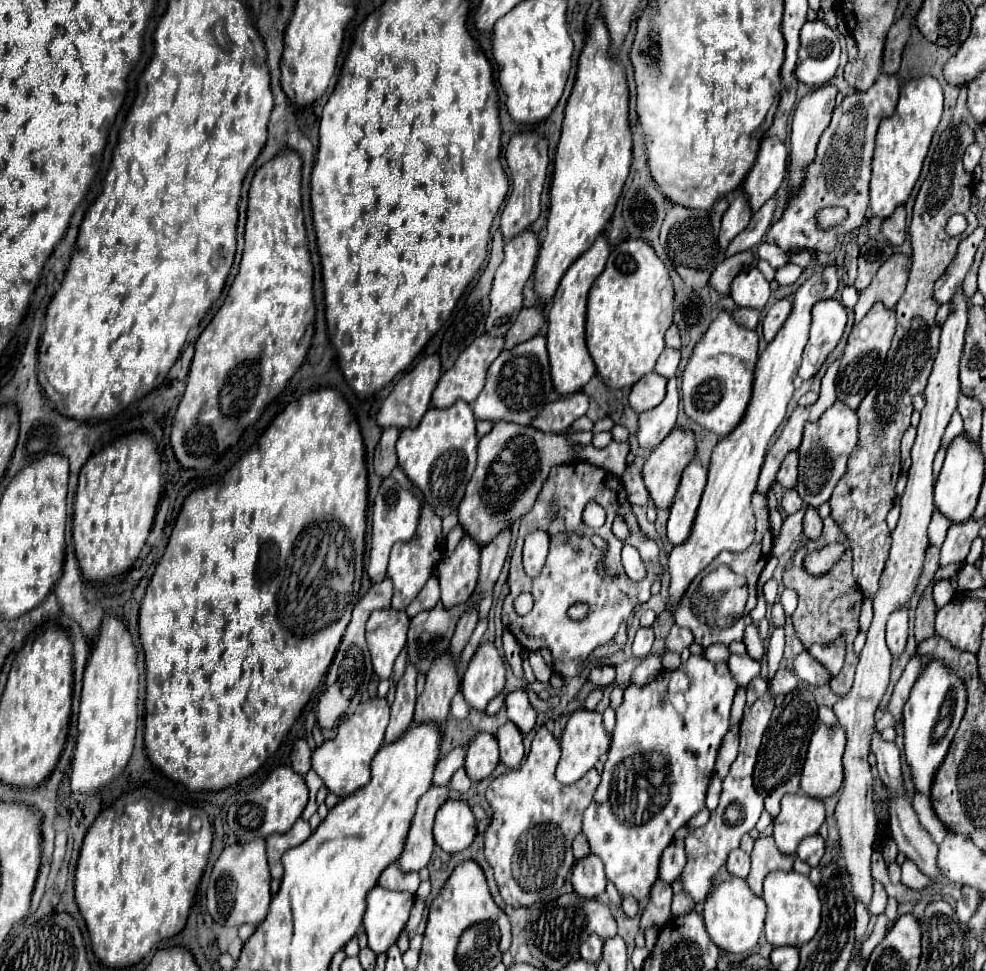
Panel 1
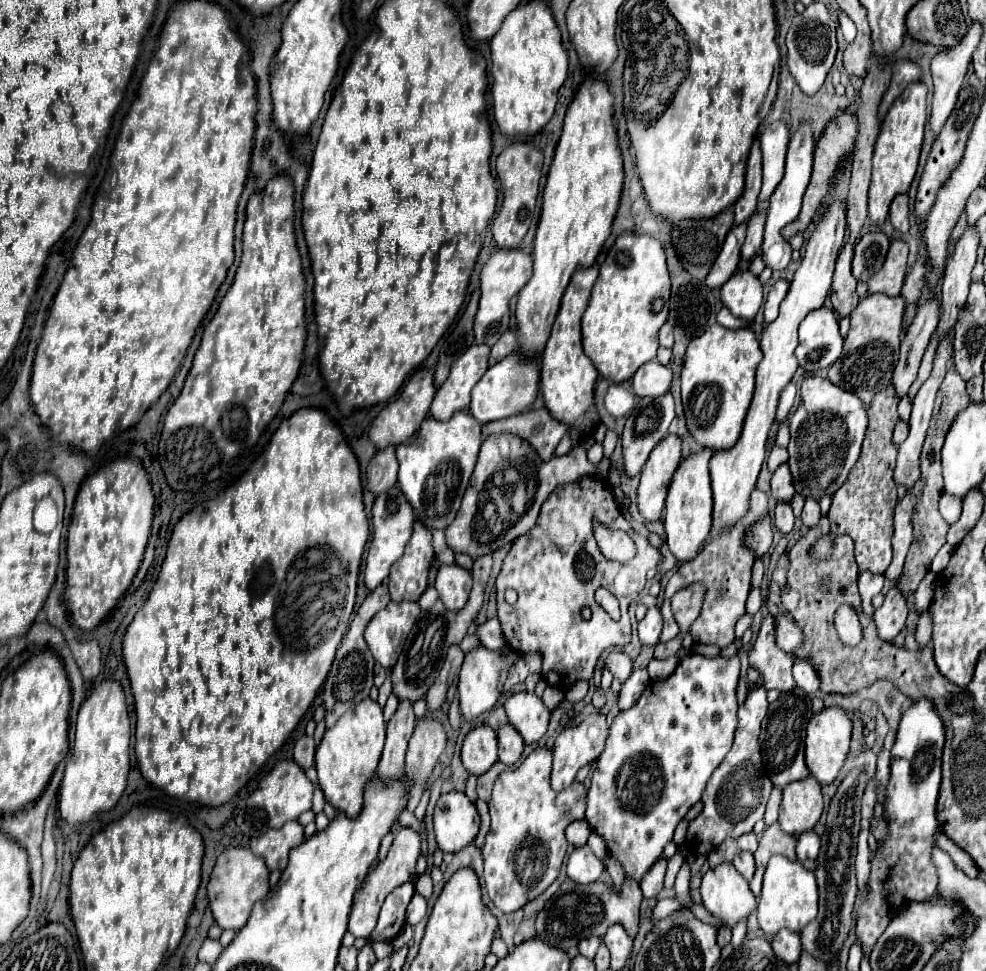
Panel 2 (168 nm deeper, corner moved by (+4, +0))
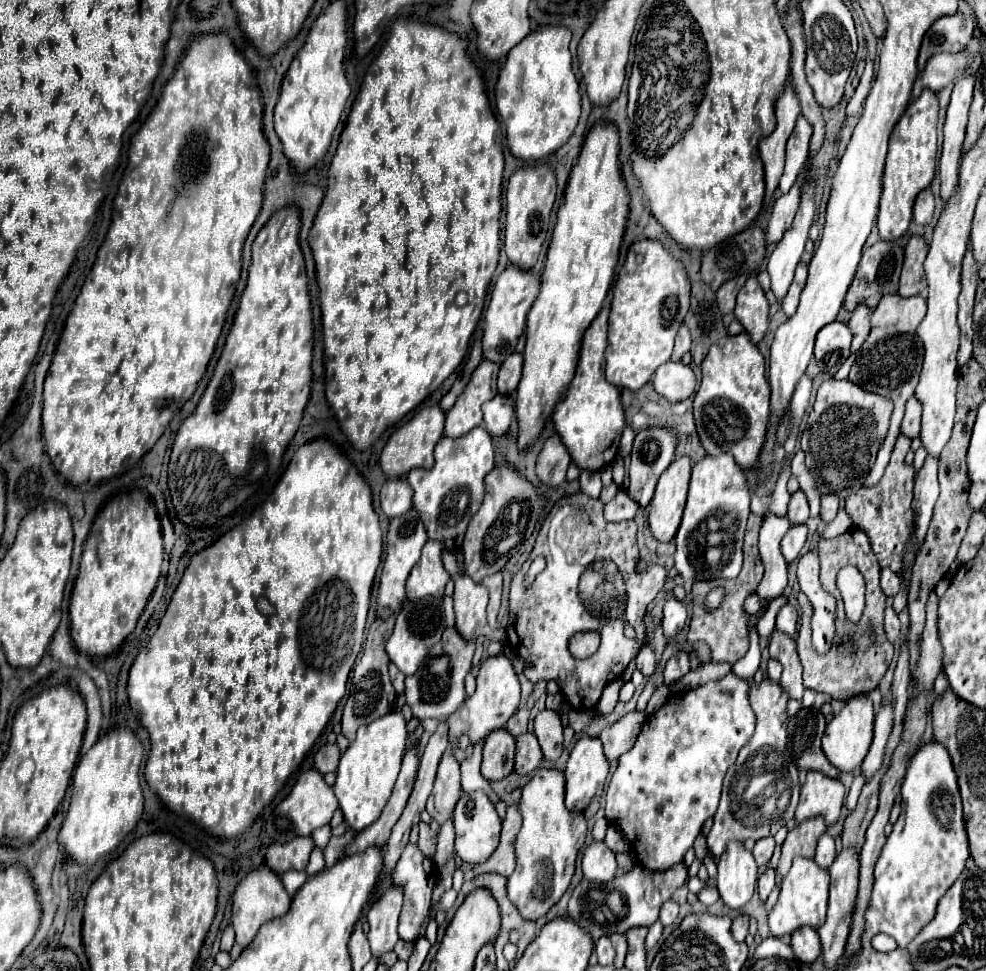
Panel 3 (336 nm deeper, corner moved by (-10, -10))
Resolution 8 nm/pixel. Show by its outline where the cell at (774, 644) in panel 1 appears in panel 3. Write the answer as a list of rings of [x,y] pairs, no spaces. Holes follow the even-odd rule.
[[[762,681],[758,687],[752,685],[750,689],[750,705],[756,713],[756,731],[750,743],[742,747],[734,767],[726,773],[722,799],[714,815],[714,827],[708,835],[708,849],[716,849],[710,851],[712,855],[720,855],[728,841],[746,841],[750,837],[762,839],[774,835],[786,825],[788,819],[794,819],[800,785],[798,771],[786,755],[786,701],[788,697],[782,693],[778,683]]]

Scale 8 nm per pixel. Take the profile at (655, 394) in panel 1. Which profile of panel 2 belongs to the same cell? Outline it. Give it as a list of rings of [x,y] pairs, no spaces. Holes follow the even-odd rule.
[[[656,359],[644,363],[632,377],[632,389],[638,397],[660,397],[670,391],[674,373]]]

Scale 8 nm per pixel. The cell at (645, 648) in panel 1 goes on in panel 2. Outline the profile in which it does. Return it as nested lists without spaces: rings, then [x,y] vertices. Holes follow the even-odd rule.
[[[650,607],[646,617],[638,623],[638,637],[644,645],[656,645],[662,629],[662,613],[658,607]]]

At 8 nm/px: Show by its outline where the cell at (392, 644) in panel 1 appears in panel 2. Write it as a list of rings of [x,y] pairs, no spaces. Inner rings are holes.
[[[392,601],[388,607],[380,609],[372,617],[372,621],[364,631],[364,639],[374,659],[382,667],[386,669],[394,667],[398,655],[402,653],[406,637],[414,627],[414,623],[418,621],[420,613],[422,609],[414,601],[400,601],[400,603]]]

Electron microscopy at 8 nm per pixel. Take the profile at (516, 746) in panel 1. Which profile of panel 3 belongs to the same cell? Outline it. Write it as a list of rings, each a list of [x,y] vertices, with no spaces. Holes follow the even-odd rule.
[[[524,733],[516,737],[516,773],[528,775],[540,767],[542,751],[538,739],[532,733]]]

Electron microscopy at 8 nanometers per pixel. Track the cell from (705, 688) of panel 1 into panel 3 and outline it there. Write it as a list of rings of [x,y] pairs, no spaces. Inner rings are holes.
[[[728,673],[718,681],[708,681],[682,695],[670,697],[646,719],[632,749],[618,759],[604,791],[604,813],[608,823],[616,825],[624,833],[632,855],[642,867],[650,871],[666,871],[674,863],[682,861],[684,853],[698,837],[702,823],[714,815],[720,801],[724,775],[734,765],[738,751],[754,735],[756,717],[748,701],[748,691],[750,681]]]

